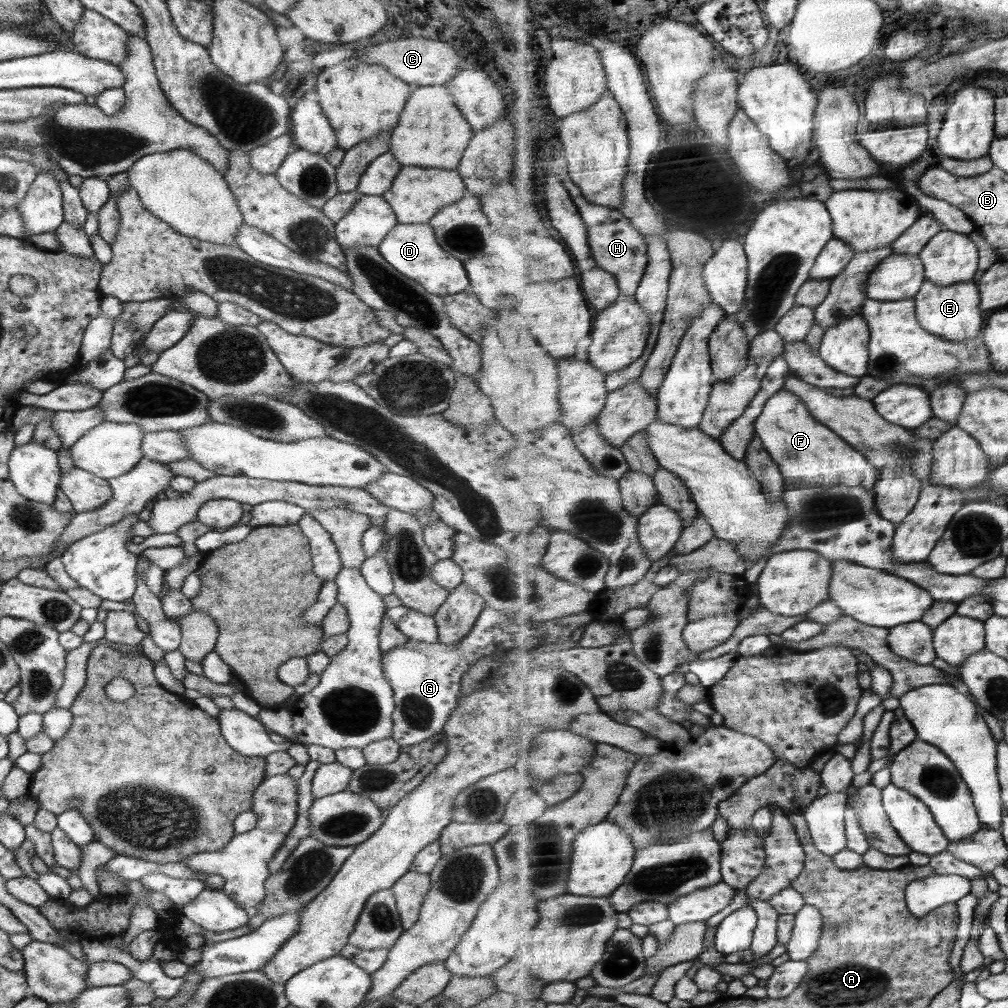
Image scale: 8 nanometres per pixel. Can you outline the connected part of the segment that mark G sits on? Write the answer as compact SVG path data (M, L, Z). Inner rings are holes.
M485 606L468 636L456 644L408 639L391 651L382 652L382 670L392 687L395 702L391 737L400 746L410 746L442 734L451 712L457 708L460 681L468 667L482 657L503 655L512 649L538 652L546 648L549 642L547 626L546 622L532 620L530 614L523 617L514 610L501 612Z

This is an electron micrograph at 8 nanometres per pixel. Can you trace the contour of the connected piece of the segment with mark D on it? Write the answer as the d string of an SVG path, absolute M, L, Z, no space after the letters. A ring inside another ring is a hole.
M398 223L377 247L382 258L392 268L415 280L432 294L445 297L446 295L460 293L470 286L463 262L440 248L434 229L428 223Z

